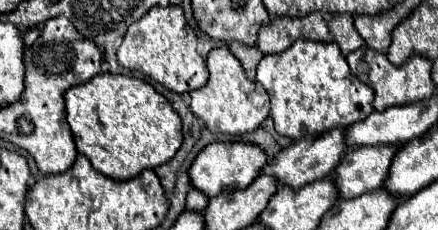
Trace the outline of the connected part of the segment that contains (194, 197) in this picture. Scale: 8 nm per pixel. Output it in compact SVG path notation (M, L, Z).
M191 190L189 194L187 194L187 204L185 204L185 210L195 210L195 212L203 212L205 210L205 206L207 206L207 196L203 196L203 194L199 194L197 190Z

